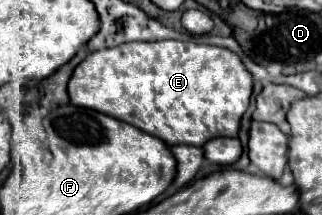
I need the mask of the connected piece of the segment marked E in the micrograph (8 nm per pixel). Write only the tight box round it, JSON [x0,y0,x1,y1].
[67,40,253,146]

